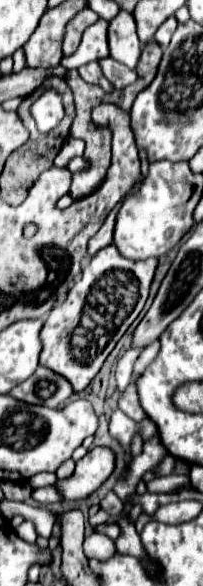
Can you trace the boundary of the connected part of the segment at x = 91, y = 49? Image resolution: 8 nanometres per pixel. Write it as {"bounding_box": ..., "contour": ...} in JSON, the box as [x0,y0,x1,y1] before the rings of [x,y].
{"bounding_box":[60,20,108,70],"contour":[[[98,20],[96,24],[88,26],[84,30],[84,36],[82,36],[82,42],[80,42],[80,48],[76,50],[76,54],[62,58],[60,66],[66,70],[72,70],[72,68],[80,68],[86,62],[106,58],[108,56],[106,26],[108,26],[106,20]]]}

